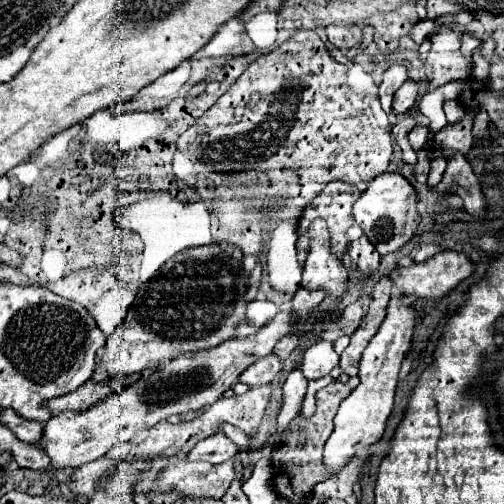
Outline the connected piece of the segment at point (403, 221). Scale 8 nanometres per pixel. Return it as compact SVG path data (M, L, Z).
M382 173L354 203L354 219L380 255L398 251L412 239L420 223L420 215L416 211L416 191L400 173Z

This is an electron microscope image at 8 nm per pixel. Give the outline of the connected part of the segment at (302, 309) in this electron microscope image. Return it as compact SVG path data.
M300 287L292 297L292 311L296 311L296 315L300 315L302 319L304 315L308 315L308 311L312 311L312 307L318 307L324 297L326 295L322 291L306 291Z

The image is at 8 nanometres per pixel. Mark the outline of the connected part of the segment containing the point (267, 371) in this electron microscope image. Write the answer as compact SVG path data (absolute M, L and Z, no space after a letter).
M268 355L256 363L252 363L242 375L240 375L240 381L246 383L246 385L252 385L252 387L258 387L258 385L268 385L274 381L274 377L282 371L282 363L276 355Z

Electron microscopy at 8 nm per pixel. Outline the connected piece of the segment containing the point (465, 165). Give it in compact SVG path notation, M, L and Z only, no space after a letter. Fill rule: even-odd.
M462 153L446 157L446 171L436 189L440 193L454 193L462 197L466 211L472 215L480 215L486 207L486 199L480 191L478 177L472 173L472 167Z

